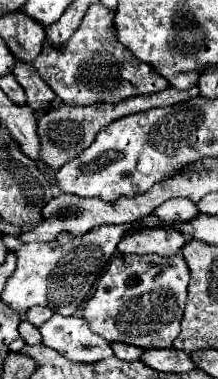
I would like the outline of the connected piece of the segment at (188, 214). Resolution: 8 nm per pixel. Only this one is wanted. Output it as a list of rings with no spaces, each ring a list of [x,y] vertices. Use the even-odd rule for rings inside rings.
[[[169,199],[167,203],[161,203],[153,213],[159,215],[159,219],[165,223],[187,223],[197,217],[197,205],[193,201]]]

